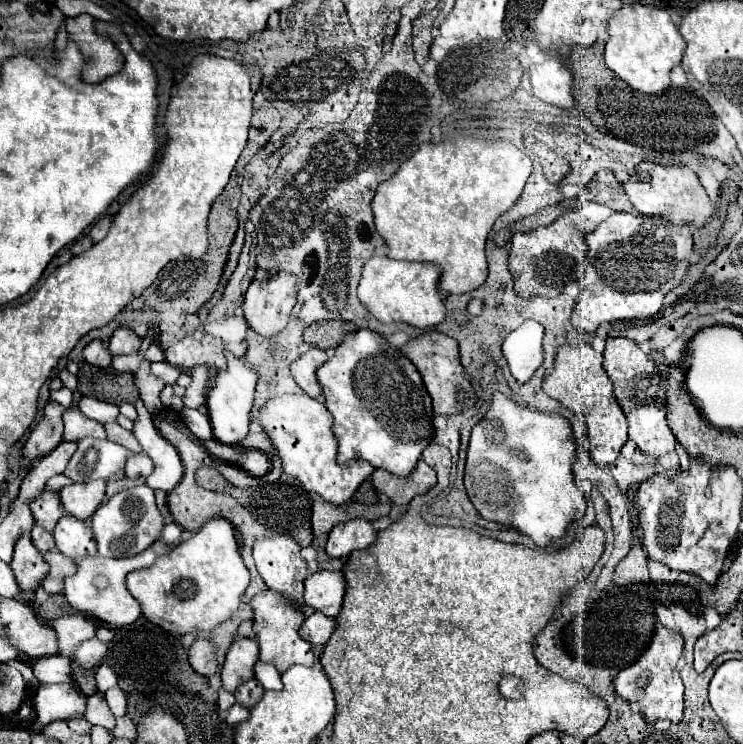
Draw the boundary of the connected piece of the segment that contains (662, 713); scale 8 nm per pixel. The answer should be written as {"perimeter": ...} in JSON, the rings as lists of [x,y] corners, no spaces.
{"perimeter":[[[660,622],[654,624],[654,634],[648,642],[648,648],[642,652],[642,656],[630,664],[628,668],[620,670],[618,676],[614,678],[614,688],[616,694],[624,700],[628,700],[630,704],[638,704],[644,720],[648,724],[656,722],[656,720],[670,720],[674,724],[678,724],[682,720],[682,696],[684,696],[684,684],[678,672],[678,660],[682,656],[682,646],[684,640],[680,636],[680,632],[676,630],[668,630],[666,626],[662,626]]]}

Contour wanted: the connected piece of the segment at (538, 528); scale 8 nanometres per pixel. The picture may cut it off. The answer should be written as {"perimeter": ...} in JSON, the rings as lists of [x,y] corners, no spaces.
{"perimeter":[[[496,392],[488,414],[474,426],[468,446],[464,486],[470,502],[484,520],[506,524],[526,536],[540,548],[562,538],[578,512],[586,510],[586,500],[574,480],[576,438],[566,418],[550,416],[516,404],[512,398]]]}

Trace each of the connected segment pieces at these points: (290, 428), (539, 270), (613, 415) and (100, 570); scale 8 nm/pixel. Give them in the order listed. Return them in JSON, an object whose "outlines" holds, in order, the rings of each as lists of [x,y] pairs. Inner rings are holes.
{"outlines":[[[[280,394],[266,402],[258,414],[258,422],[268,432],[280,452],[284,472],[298,478],[306,490],[316,492],[330,504],[346,502],[356,488],[374,472],[368,462],[350,460],[340,466],[336,462],[336,436],[332,432],[332,414],[318,400],[306,394]]],[[[570,210],[546,228],[538,228],[528,234],[514,234],[510,248],[510,266],[508,266],[514,278],[514,292],[524,300],[534,296],[554,298],[562,292],[566,284],[582,280],[588,252],[586,236],[594,228],[596,226],[588,222],[580,212]]],[[[590,344],[560,346],[556,354],[554,370],[542,382],[542,390],[546,396],[564,404],[568,410],[572,410],[578,418],[582,418],[588,424],[590,456],[592,456],[592,462],[600,468],[610,466],[618,458],[624,442],[628,440],[628,434],[626,434],[628,424],[618,402],[614,400],[612,382],[602,362],[604,362],[602,354],[598,354]]],[[[156,540],[150,548],[146,548],[144,552],[132,556],[132,558],[104,558],[104,556],[90,556],[90,558],[84,558],[78,562],[78,572],[74,576],[68,576],[66,582],[64,582],[64,596],[68,600],[68,604],[88,616],[88,618],[94,618],[94,620],[100,620],[108,626],[114,626],[114,628],[122,628],[122,626],[128,626],[132,622],[138,620],[140,616],[140,604],[136,602],[136,598],[128,592],[126,588],[126,574],[132,572],[132,570],[140,570],[140,568],[146,568],[150,564],[154,564],[154,560],[162,554],[168,554],[170,550],[174,550],[174,546],[162,542],[162,540]]]]}

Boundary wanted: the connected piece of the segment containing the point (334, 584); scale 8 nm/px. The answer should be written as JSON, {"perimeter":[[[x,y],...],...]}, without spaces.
{"perimeter":[[[318,570],[304,580],[304,600],[306,606],[336,618],[342,608],[346,582],[340,572]]]}

